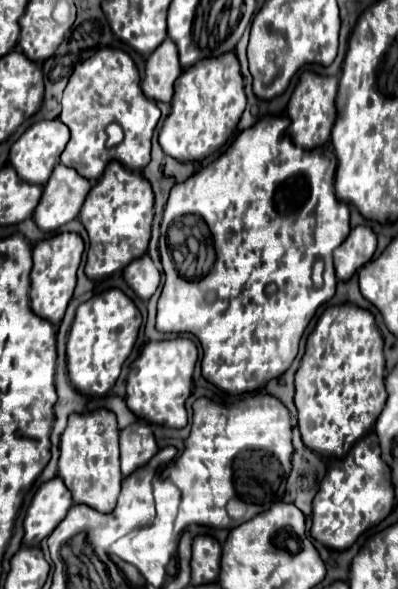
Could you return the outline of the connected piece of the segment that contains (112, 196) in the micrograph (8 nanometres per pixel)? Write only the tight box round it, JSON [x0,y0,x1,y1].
[79,162,154,280]

